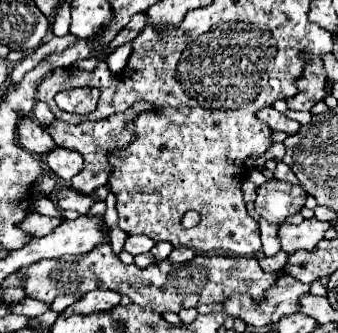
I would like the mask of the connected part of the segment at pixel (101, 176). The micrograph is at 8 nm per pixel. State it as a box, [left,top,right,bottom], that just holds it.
[48,103,150,195]

